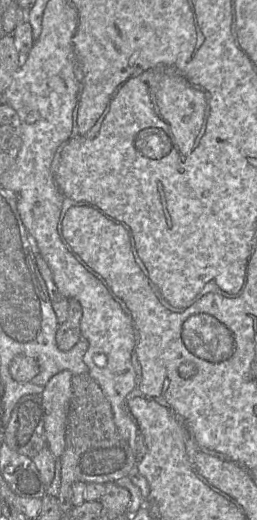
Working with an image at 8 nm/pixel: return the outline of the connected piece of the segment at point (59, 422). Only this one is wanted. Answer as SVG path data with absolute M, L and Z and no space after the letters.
M66 370L55 374L44 386L41 394L45 411L45 436L49 450L55 458L60 458L65 448L72 377L73 374Z

